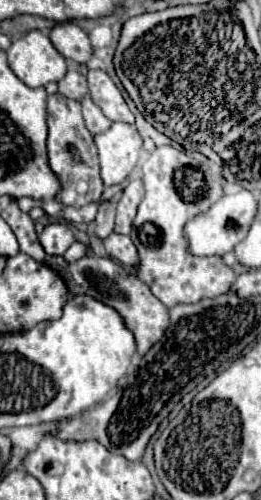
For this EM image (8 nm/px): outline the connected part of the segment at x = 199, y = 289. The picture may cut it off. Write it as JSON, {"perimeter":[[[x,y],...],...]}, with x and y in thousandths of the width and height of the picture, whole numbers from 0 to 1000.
{"perimeter":[[[609,294],[579,306],[579,314],[548,326],[540,350],[556,366],[556,394],[525,418],[517,458],[510,458],[510,486],[533,502],[540,530],[525,538],[525,554],[571,570],[579,586],[640,614],[686,606],[755,606],[785,594],[839,594],[885,578],[900,566],[900,542],[854,530],[847,514],[747,514],[716,506],[716,482],[701,474],[701,450],[793,422],[854,386],[808,382],[793,394],[762,394],[755,406],[709,406],[663,370],[663,346],[693,334],[693,302],[663,294]]]}

